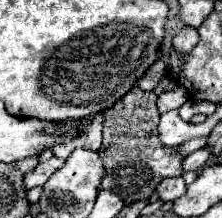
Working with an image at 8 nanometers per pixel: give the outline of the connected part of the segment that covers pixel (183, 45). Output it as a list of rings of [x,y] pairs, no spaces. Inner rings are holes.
[[[184,27],[176,37],[174,37],[174,49],[182,55],[190,53],[194,49],[194,45],[198,43],[198,31],[192,27]]]

